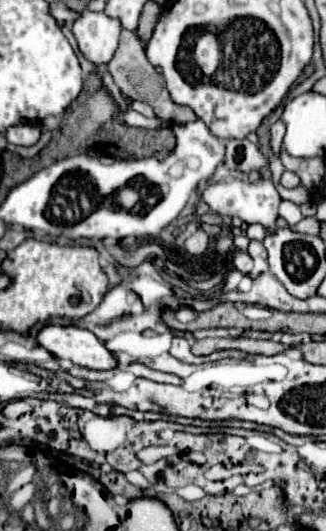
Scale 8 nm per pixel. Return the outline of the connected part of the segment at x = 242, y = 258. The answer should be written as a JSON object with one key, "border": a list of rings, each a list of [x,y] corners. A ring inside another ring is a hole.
{"border":[[[235,250],[235,254],[233,254],[233,264],[235,264],[235,268],[237,268],[239,272],[243,272],[243,274],[249,274],[249,272],[253,270],[253,260],[251,260],[251,256],[249,256],[247,252],[243,252],[243,250]]]}

